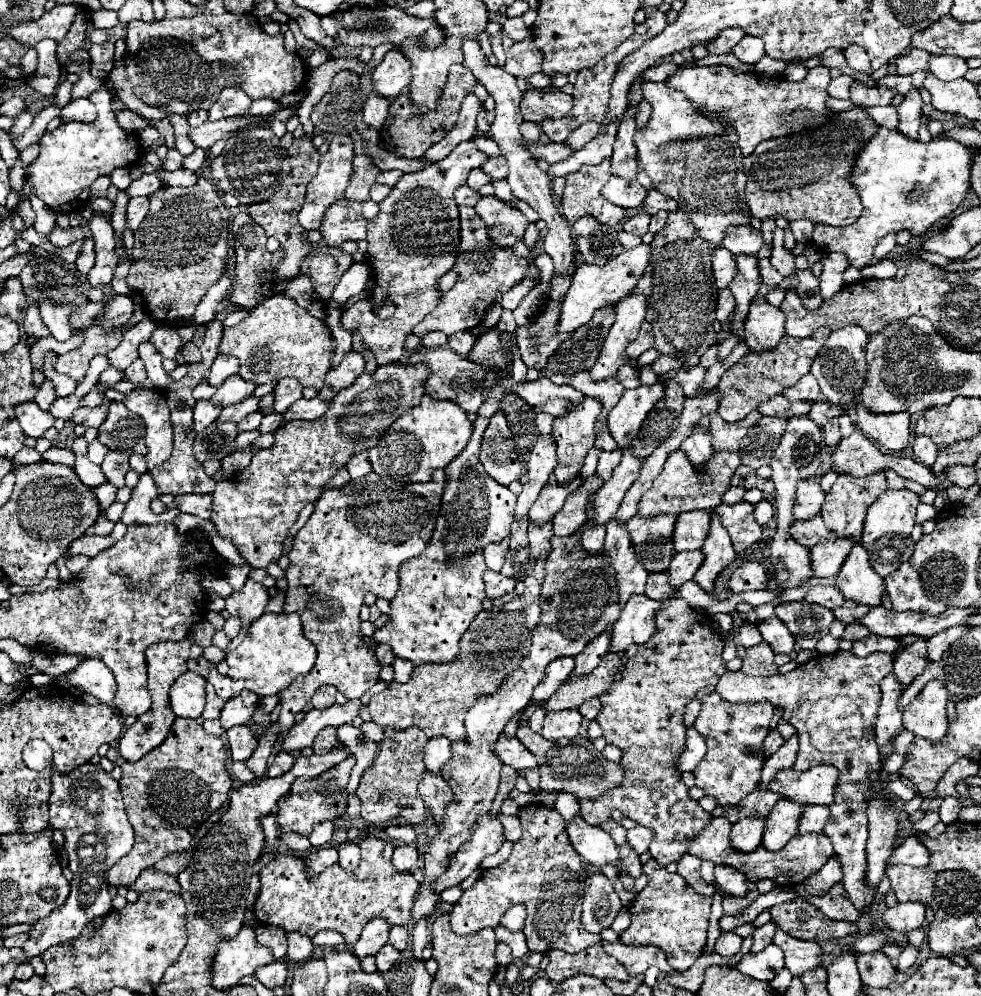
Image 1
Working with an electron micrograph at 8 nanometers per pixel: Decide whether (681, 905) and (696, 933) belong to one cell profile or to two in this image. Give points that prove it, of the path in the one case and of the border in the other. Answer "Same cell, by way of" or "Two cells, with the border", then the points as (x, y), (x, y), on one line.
Same cell, by way of (683, 932)

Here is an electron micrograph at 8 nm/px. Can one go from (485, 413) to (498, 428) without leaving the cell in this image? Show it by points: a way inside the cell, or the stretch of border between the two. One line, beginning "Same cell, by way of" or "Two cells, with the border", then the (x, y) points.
Two cells, with the border (482, 464), (480, 462), (480, 452), (483, 435), (492, 416), (501, 410), (500, 406), (503, 399), (509, 395), (519, 396), (534, 412)

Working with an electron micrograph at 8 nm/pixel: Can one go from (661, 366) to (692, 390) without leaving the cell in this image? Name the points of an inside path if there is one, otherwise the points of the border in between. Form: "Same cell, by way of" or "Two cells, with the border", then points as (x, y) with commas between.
Two cells, with the border (658, 375), (667, 374), (668, 372), (680, 370), (680, 368), (685, 367)

